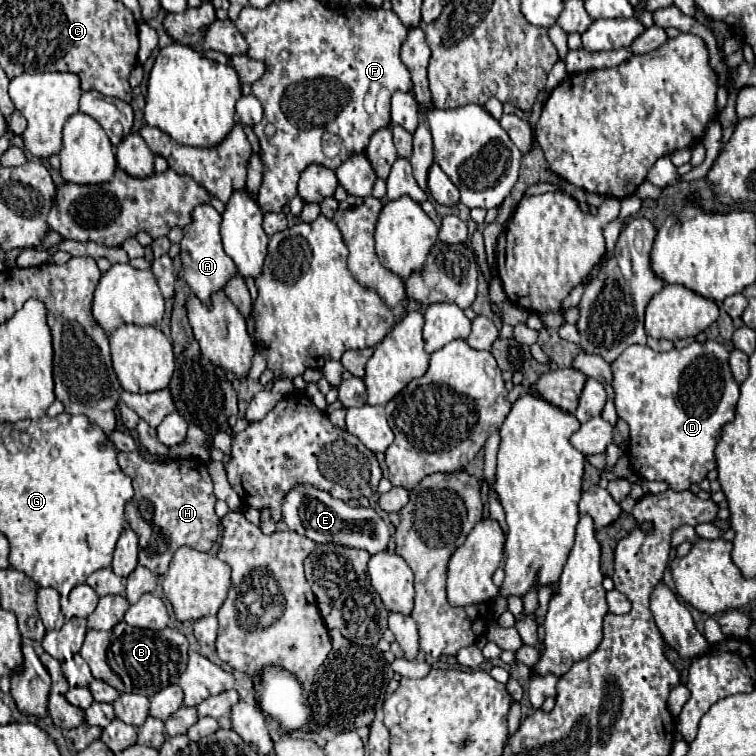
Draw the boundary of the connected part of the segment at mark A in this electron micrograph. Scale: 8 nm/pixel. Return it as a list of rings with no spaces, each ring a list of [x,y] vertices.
[[[197,205],[191,223],[183,227],[183,239],[181,239],[181,261],[183,261],[183,277],[191,291],[205,303],[209,303],[209,295],[213,291],[219,291],[225,287],[225,281],[233,273],[237,273],[237,267],[233,265],[233,259],[223,251],[221,245],[221,215],[211,205]]]

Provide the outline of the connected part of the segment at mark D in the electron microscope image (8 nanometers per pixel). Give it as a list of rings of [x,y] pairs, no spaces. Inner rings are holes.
[[[705,341],[705,343],[691,343],[683,349],[671,349],[667,353],[657,353],[653,351],[651,347],[647,345],[629,345],[629,349],[625,349],[619,359],[615,359],[611,363],[611,371],[613,371],[613,389],[615,389],[615,407],[617,407],[617,415],[627,421],[629,425],[629,463],[633,467],[633,471],[637,475],[641,475],[645,481],[667,481],[671,489],[675,491],[683,491],[683,489],[689,489],[691,483],[701,483],[707,473],[711,469],[715,469],[715,443],[717,443],[717,437],[719,437],[719,431],[725,423],[729,423],[733,417],[735,417],[735,405],[737,405],[737,399],[739,399],[739,385],[737,381],[733,379],[731,375],[731,369],[729,369],[729,351],[725,345],[717,343],[717,341]]]

